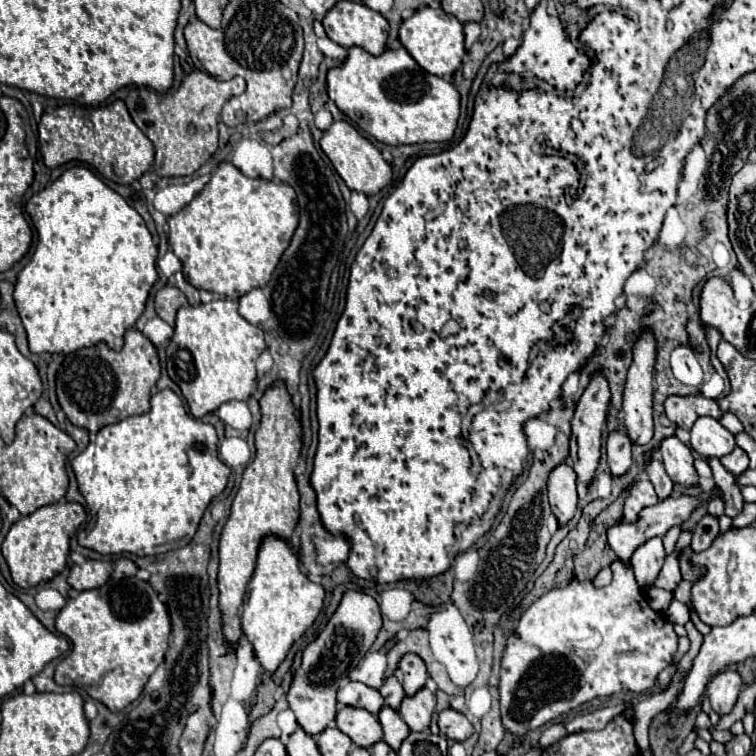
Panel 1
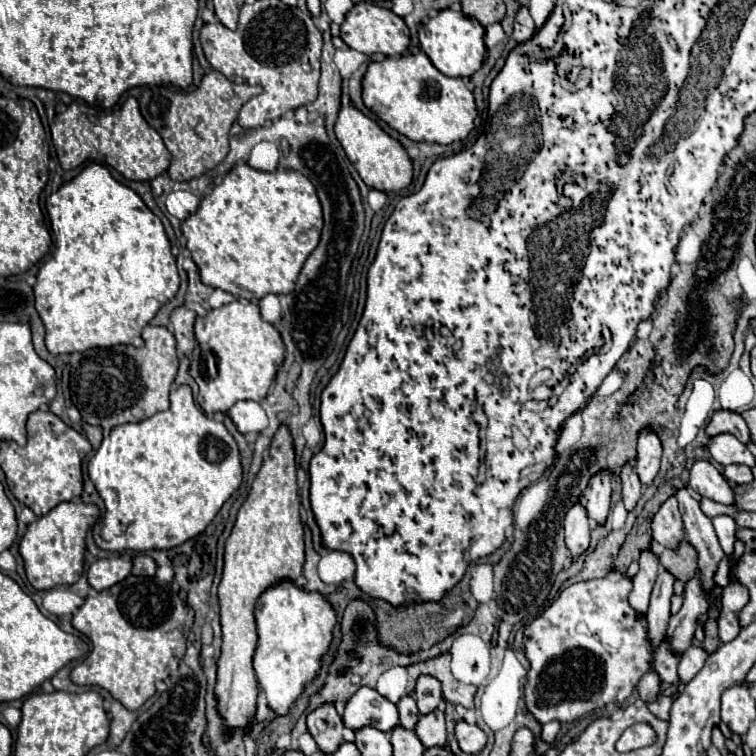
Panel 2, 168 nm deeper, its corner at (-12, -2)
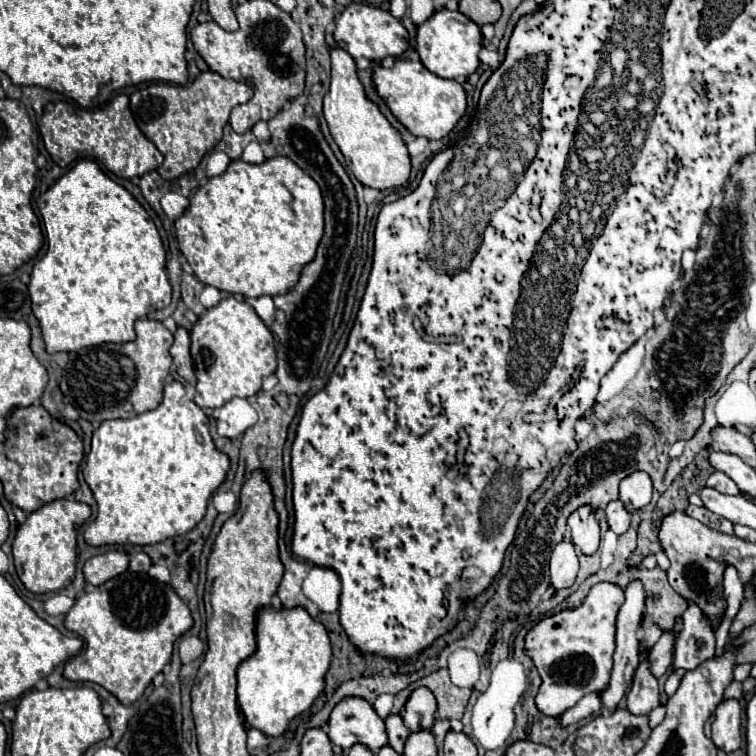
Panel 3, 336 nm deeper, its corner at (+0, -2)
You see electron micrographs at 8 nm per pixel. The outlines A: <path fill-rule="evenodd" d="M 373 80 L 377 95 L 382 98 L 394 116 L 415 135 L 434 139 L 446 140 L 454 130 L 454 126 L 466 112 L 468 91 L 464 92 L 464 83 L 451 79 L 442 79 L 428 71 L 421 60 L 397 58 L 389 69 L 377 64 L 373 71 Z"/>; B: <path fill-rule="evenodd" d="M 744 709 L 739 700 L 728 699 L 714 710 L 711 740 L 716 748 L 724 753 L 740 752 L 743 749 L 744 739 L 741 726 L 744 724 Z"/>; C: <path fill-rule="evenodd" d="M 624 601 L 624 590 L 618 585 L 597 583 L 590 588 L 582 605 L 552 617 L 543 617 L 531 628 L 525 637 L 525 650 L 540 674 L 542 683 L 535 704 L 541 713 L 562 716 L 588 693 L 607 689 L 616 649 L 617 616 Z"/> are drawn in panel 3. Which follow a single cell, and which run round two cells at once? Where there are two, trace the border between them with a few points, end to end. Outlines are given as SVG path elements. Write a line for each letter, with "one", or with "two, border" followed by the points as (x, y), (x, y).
A: one
B: one
C: one

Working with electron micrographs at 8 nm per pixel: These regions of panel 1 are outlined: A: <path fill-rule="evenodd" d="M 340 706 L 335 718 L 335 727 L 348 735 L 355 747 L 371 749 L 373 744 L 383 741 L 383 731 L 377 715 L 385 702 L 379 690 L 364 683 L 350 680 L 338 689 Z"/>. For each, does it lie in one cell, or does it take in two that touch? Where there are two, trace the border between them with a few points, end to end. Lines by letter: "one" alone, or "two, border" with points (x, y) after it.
A: two, border (340, 707), (343, 705), (364, 708), (376, 716)

